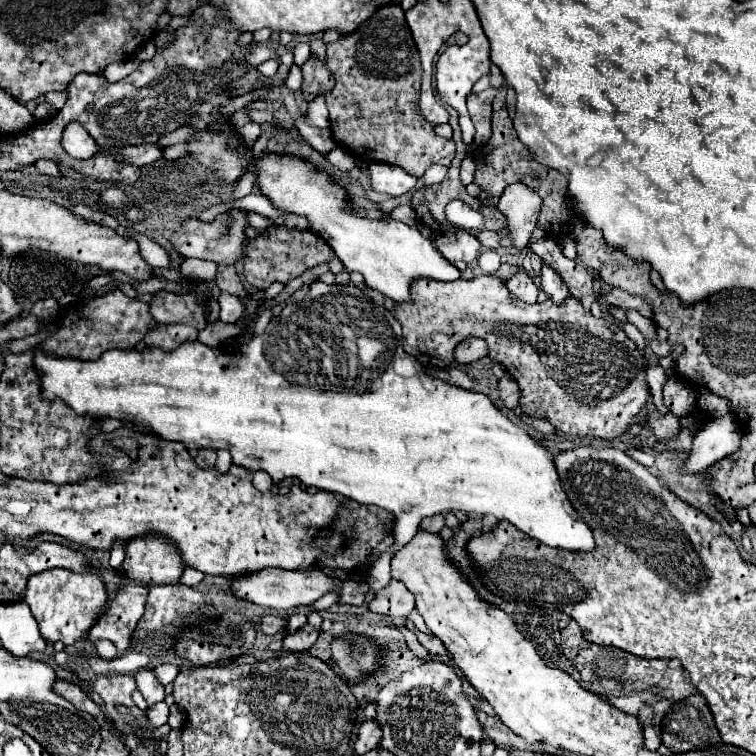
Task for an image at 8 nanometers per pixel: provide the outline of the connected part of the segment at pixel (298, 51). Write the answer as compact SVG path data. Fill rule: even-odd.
M299 43L297 47L295 47L295 51L293 51L293 59L295 59L295 65L303 65L307 59L309 59L309 55L311 55L311 51L309 51L309 43Z

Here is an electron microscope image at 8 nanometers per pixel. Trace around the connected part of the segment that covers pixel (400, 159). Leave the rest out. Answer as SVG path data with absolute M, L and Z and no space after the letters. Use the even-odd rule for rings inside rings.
M399 5L379 7L355 33L329 43L327 67L335 79L333 91L325 97L331 131L355 159L399 165L415 177L421 177L433 163L447 167L453 161L455 143L437 137L419 111L419 53Z

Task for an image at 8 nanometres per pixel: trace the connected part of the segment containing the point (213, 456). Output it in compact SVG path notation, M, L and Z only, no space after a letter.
M199 449L197 457L195 457L195 463L197 467L201 469L207 469L207 467L213 467L217 461L217 453L213 449Z

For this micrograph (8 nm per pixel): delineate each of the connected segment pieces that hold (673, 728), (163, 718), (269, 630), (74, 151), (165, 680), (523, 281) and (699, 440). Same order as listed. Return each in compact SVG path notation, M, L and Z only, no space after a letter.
M689 695L671 705L661 719L661 741L673 753L707 749L721 741L713 715L701 695Z
M157 703L147 709L147 719L151 721L151 727L161 727L167 723L169 717L169 707L165 703Z
M265 615L259 627L261 627L261 631L263 631L265 635L275 635L275 633L287 629L287 619L277 617L277 615Z
M75 123L69 125L63 133L63 149L75 159L89 159L99 155L101 147L95 143L95 139L89 135L87 129L83 129L83 125Z
M159 665L153 669L153 673L157 675L157 679L163 683L163 685L169 685L175 677L177 677L177 667L175 665Z
M519 269L505 285L517 299L523 301L535 301L539 295L539 289L533 285L533 279L525 273L525 269Z
M723 415L709 421L695 433L693 449L689 451L681 473L703 473L707 465L713 465L715 461L719 461L719 457L727 457L727 453L739 449L741 437L743 433L739 431L733 415Z

